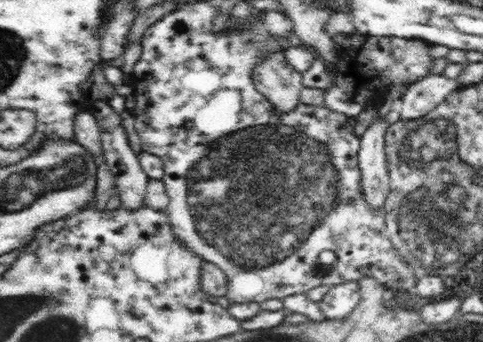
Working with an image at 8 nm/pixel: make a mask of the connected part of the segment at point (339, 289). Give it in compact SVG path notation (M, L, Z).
M349 281L332 286L318 304L326 319L346 319L358 307L360 299L360 285Z

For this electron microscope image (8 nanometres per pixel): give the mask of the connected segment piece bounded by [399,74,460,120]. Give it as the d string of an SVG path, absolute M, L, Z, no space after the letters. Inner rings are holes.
M443 74L428 76L412 83L404 92L401 110L402 120L417 120L432 112L452 91L459 86L457 79L446 78Z

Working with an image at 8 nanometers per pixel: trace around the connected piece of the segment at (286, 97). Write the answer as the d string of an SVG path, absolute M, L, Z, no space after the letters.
M274 49L254 65L251 77L274 107L276 113L291 111L300 103L303 73L294 69L284 55L284 49Z

